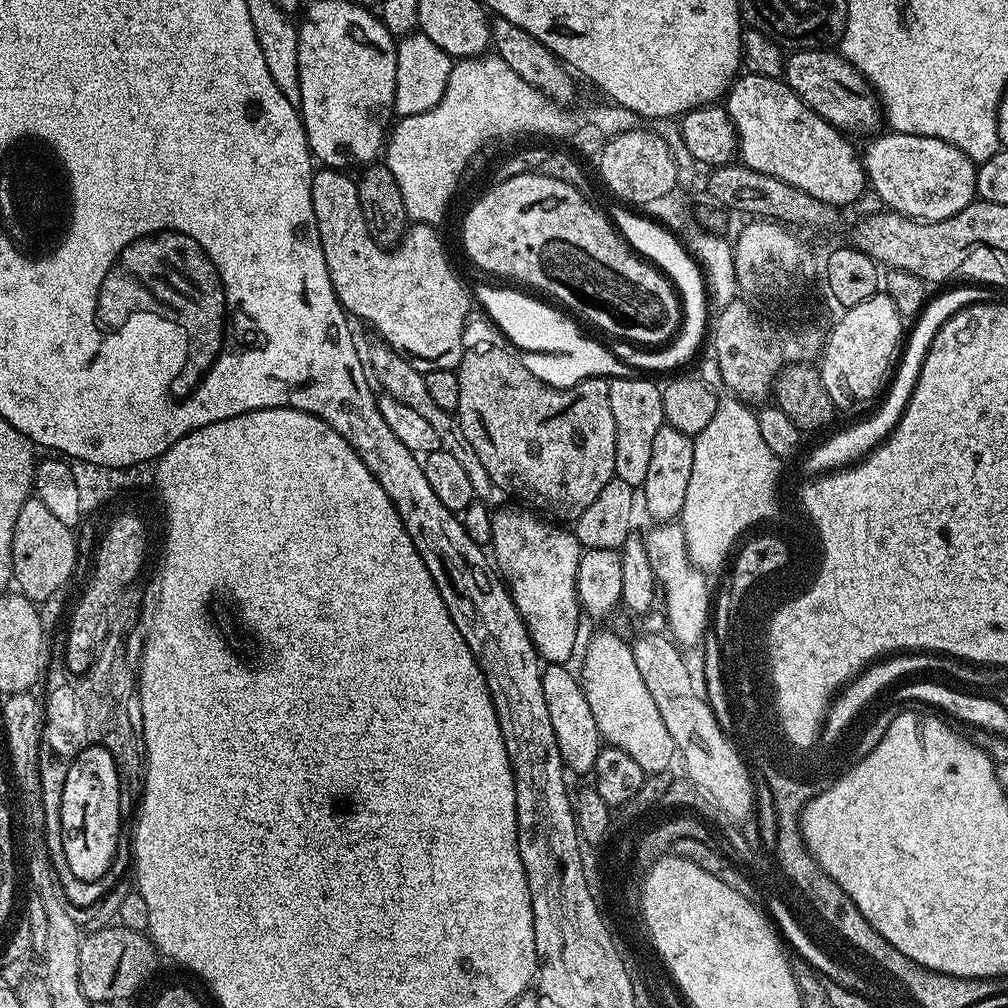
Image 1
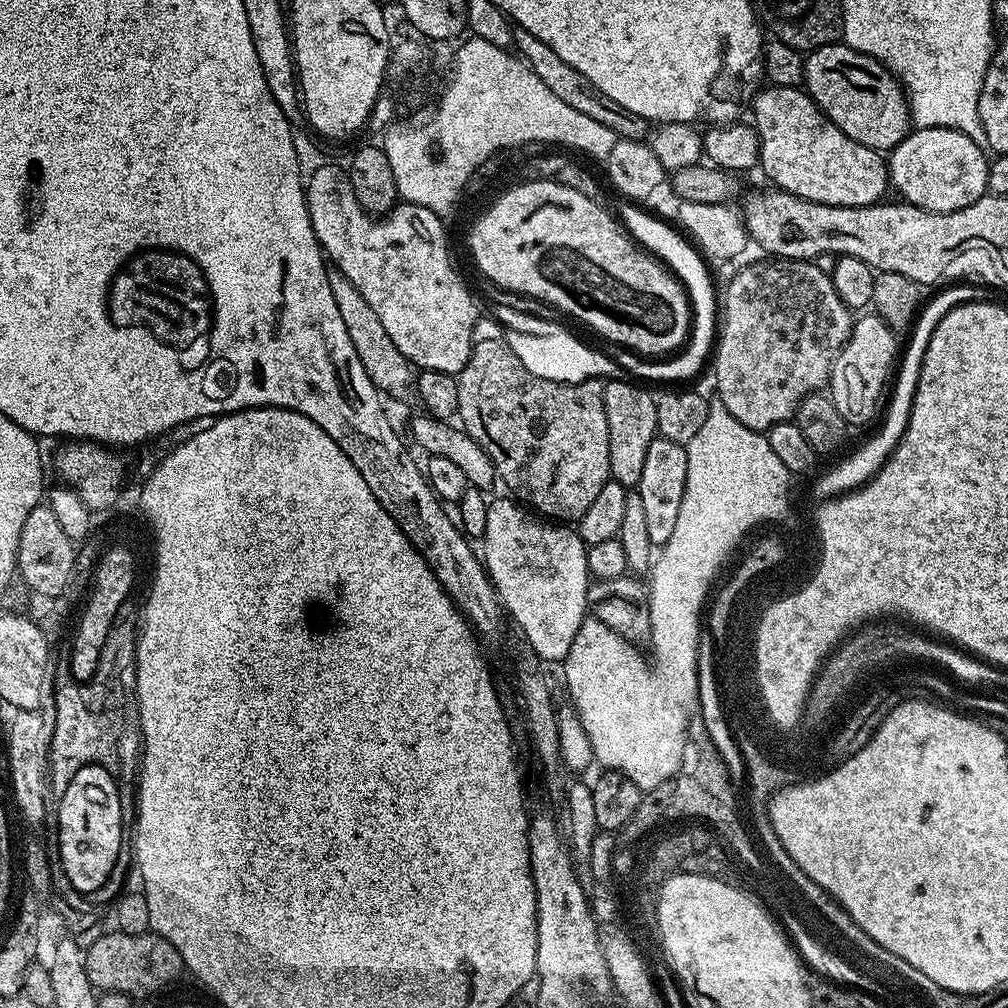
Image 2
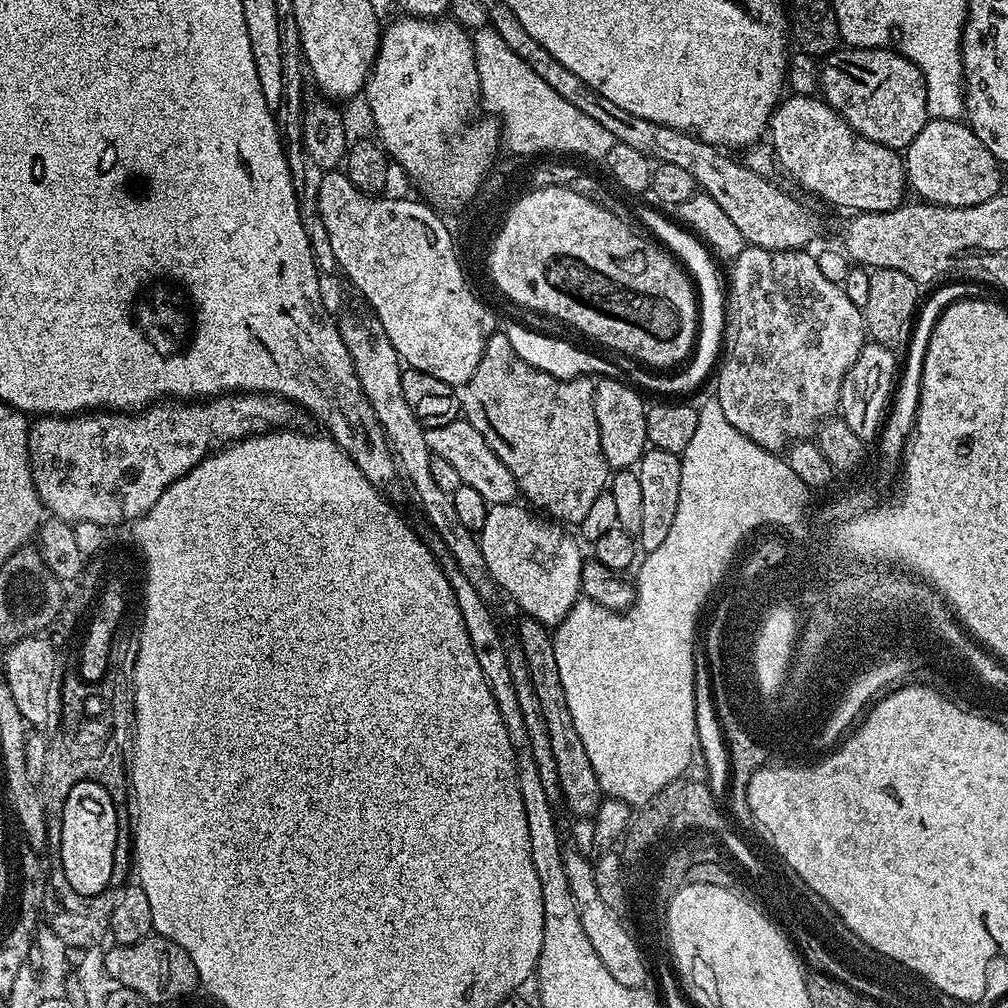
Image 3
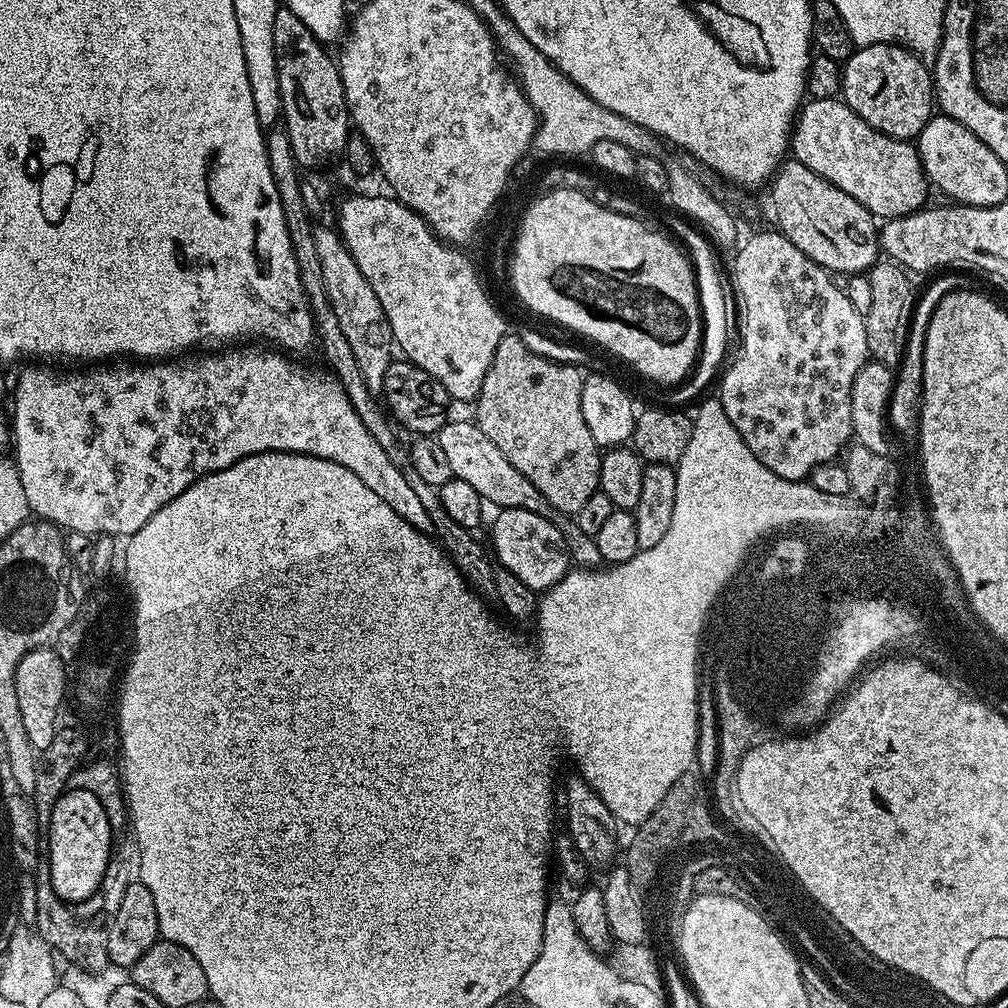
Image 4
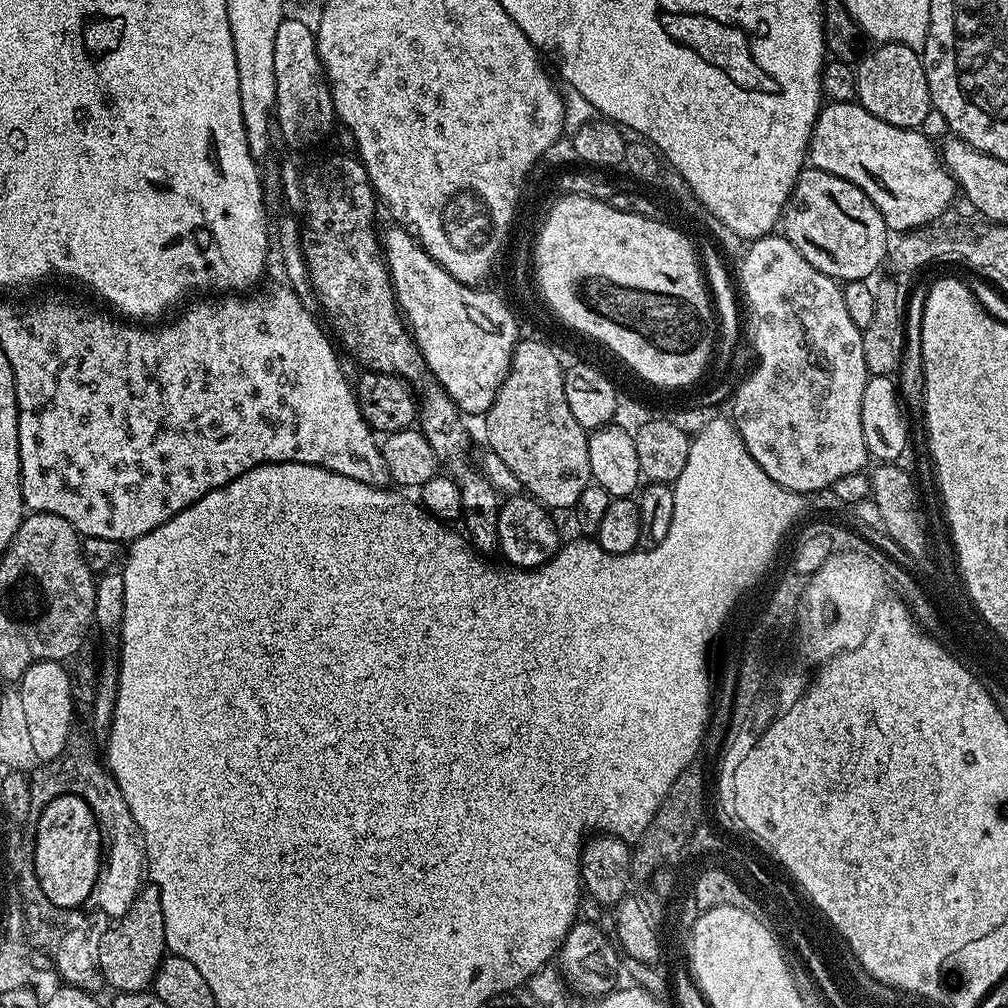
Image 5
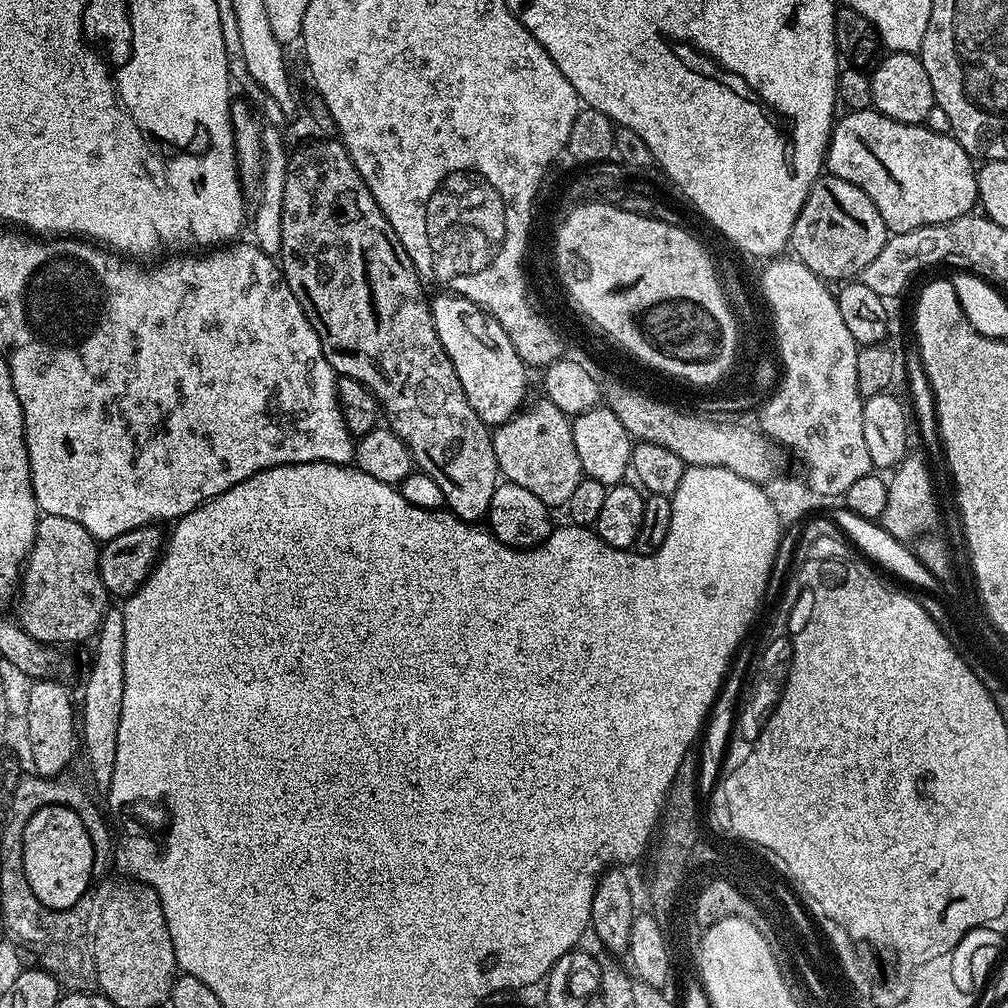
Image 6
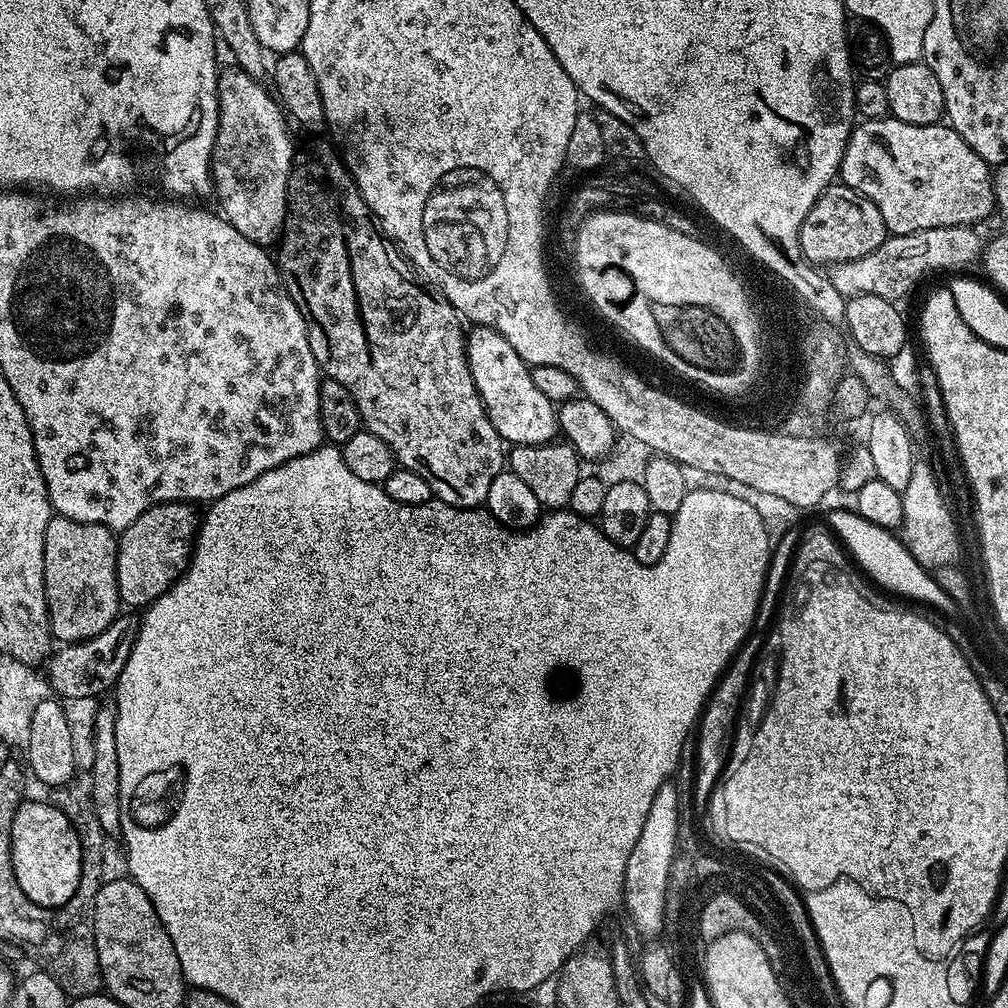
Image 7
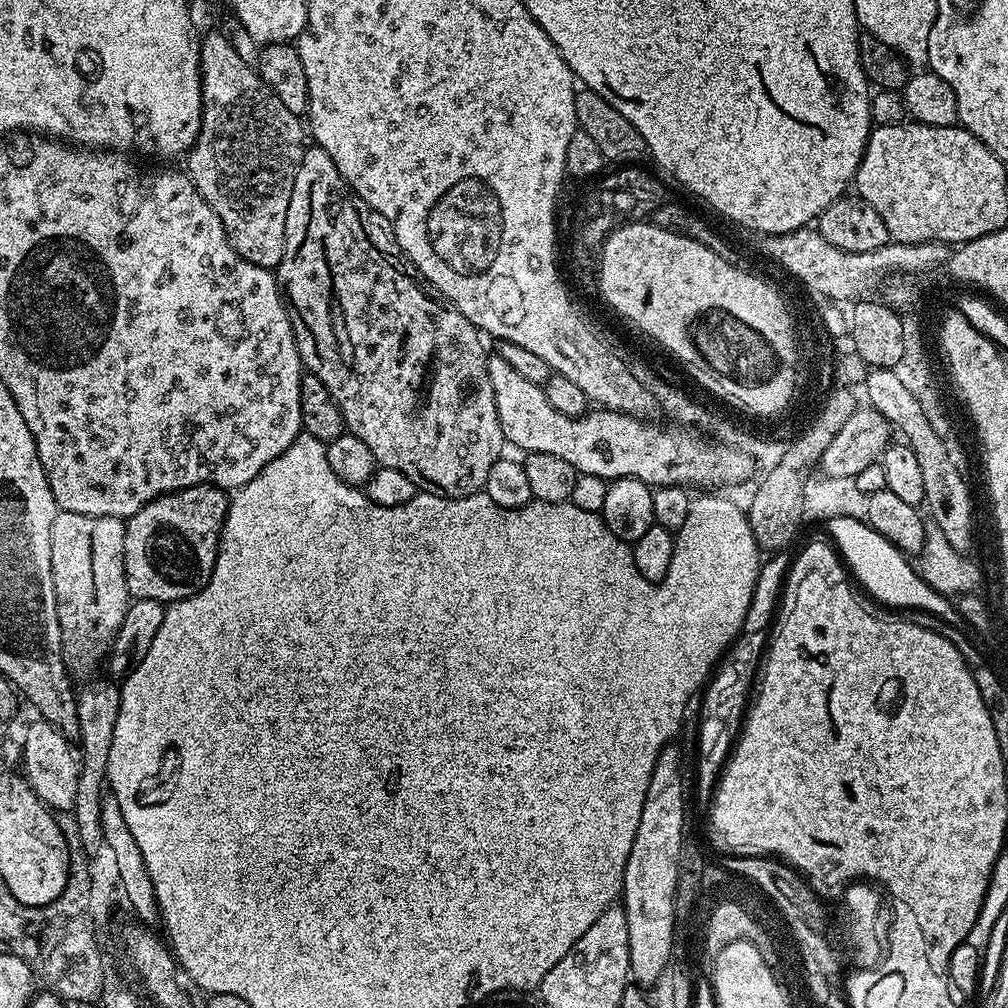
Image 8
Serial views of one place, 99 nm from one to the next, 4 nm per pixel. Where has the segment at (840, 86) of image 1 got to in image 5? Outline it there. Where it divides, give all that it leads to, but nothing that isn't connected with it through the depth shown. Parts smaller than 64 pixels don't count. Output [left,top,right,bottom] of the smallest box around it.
[856,44,933,128]

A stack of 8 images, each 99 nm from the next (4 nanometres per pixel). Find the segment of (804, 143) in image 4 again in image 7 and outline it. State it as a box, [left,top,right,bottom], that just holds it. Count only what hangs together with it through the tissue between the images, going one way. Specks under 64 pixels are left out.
[838,118,996,236]

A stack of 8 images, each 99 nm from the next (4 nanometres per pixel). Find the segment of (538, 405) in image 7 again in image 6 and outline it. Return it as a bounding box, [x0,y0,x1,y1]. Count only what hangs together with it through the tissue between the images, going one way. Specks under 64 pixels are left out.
[430,295,529,424]

